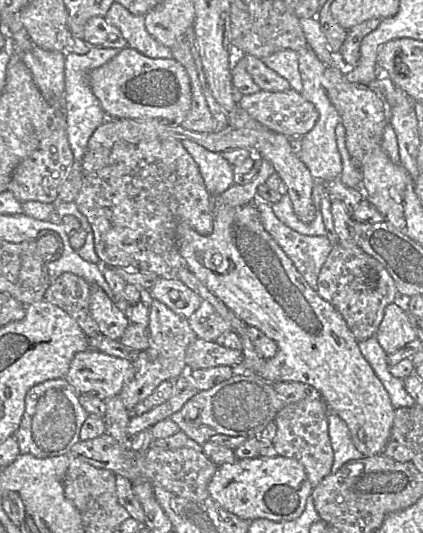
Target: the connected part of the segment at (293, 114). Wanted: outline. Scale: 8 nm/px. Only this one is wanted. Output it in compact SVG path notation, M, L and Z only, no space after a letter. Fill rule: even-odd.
M292 88L283 92L261 90L254 94L239 95L237 96L237 105L269 130L289 138L305 135L318 120L318 111L315 106L307 101L301 92Z

